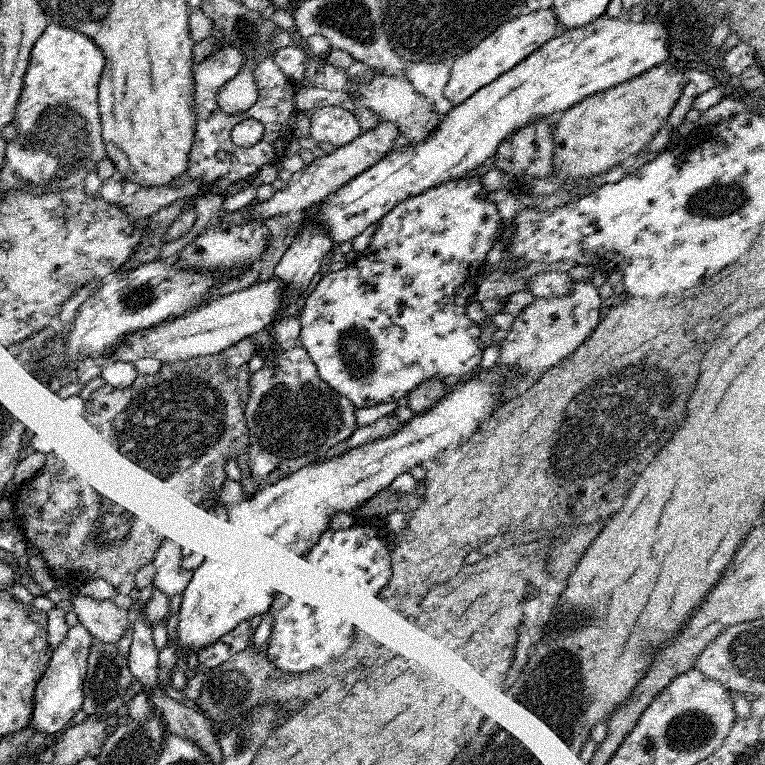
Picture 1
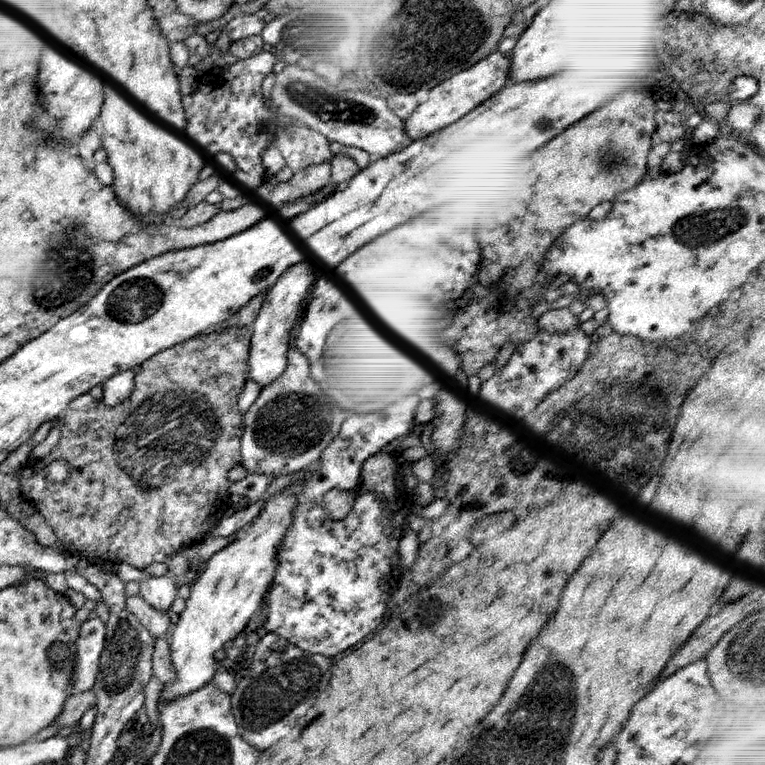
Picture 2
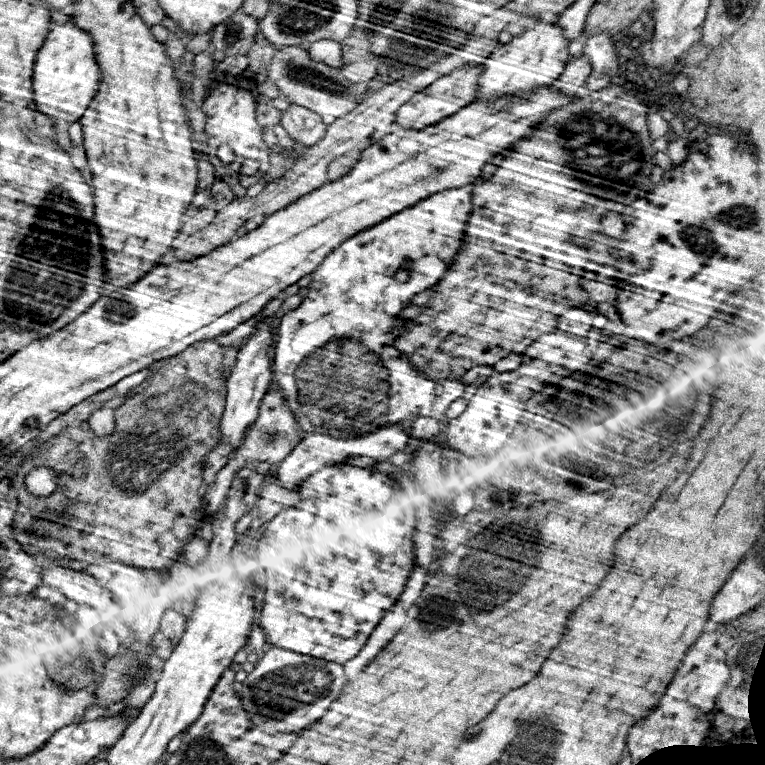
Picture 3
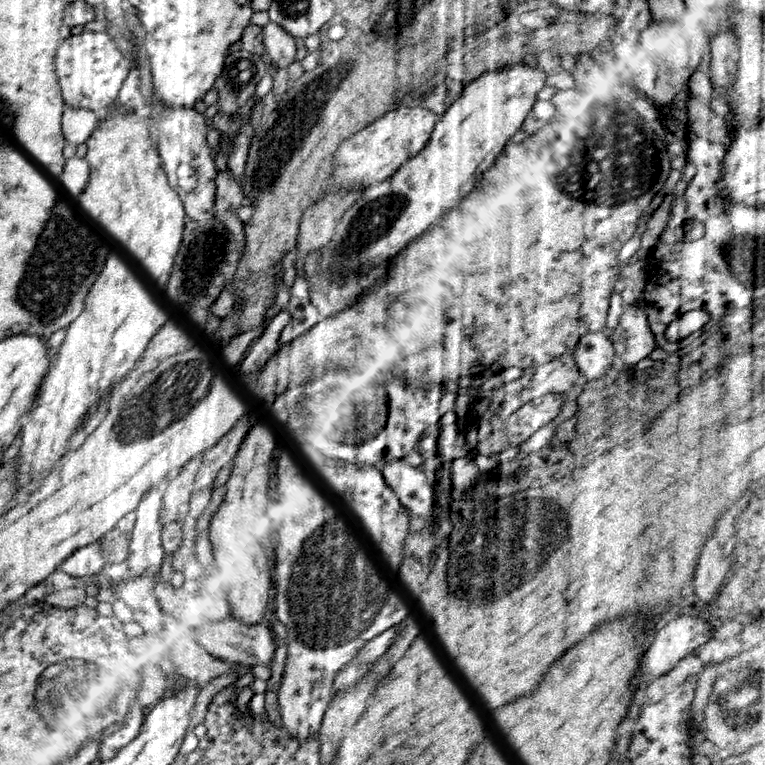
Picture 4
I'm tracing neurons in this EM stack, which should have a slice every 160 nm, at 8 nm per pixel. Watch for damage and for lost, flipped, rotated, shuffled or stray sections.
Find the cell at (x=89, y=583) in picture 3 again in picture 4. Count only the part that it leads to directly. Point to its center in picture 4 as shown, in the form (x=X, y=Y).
(x=178, y=604)

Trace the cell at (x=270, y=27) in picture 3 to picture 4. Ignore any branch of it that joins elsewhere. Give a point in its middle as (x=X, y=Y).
(x=301, y=9)

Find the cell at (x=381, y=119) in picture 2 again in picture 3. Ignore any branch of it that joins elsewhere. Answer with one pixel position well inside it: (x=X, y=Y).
(x=313, y=85)

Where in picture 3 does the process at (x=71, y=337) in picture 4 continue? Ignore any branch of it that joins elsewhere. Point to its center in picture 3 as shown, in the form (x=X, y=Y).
(x=136, y=136)

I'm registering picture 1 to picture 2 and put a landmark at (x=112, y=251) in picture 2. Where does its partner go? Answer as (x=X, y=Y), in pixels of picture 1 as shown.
(x=115, y=247)

